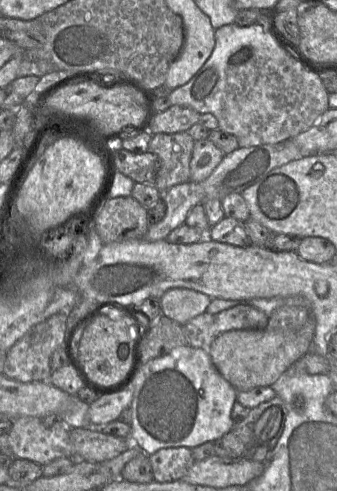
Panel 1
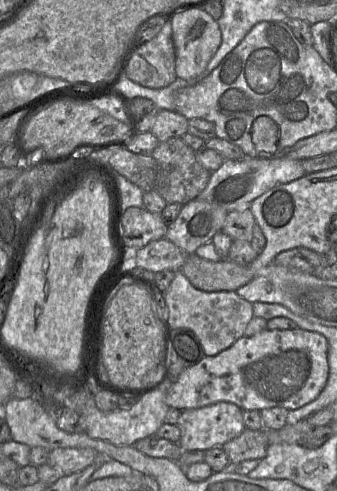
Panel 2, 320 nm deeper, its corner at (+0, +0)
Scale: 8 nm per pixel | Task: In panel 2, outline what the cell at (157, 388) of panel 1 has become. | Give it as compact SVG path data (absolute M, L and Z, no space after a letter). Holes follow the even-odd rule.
M231 402L183 410L177 426L181 431L178 444L182 451L223 447L246 429L243 409Z

